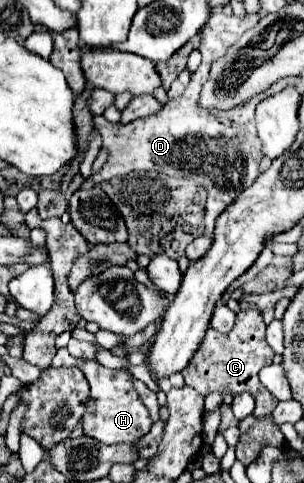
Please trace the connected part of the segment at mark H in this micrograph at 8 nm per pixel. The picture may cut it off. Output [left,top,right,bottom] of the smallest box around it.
[51,348,153,445]

